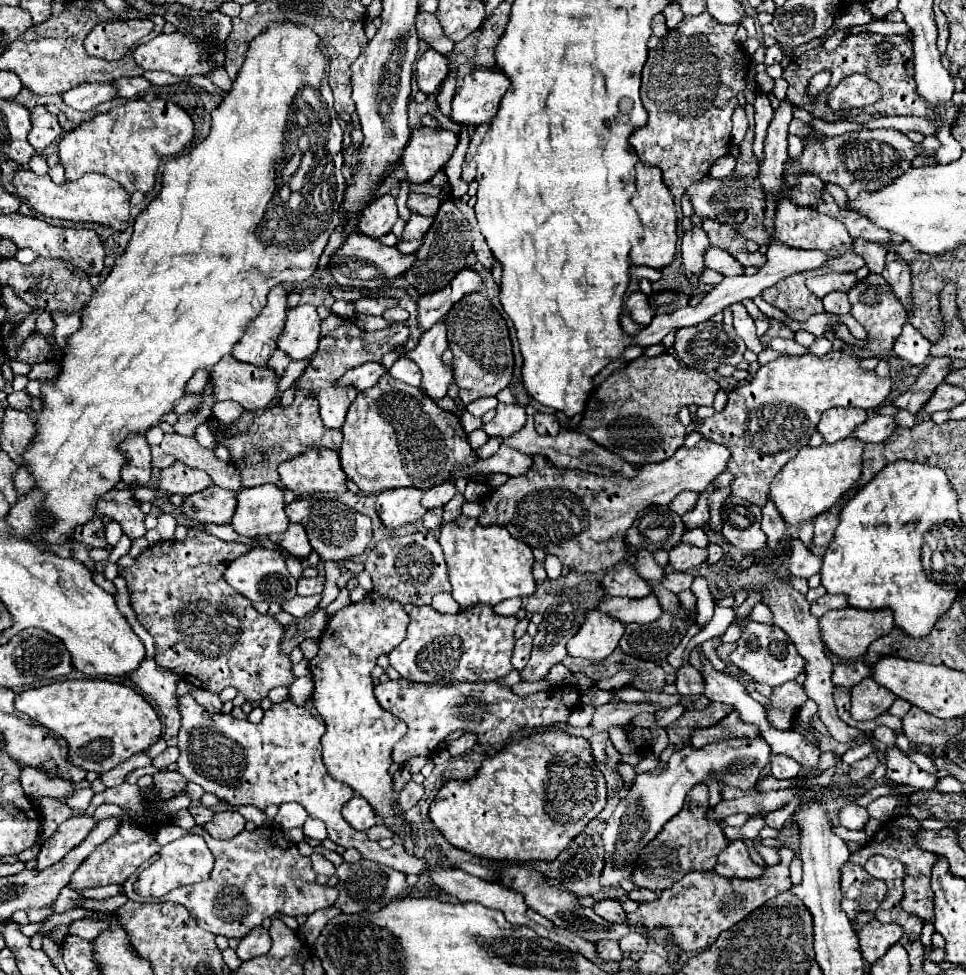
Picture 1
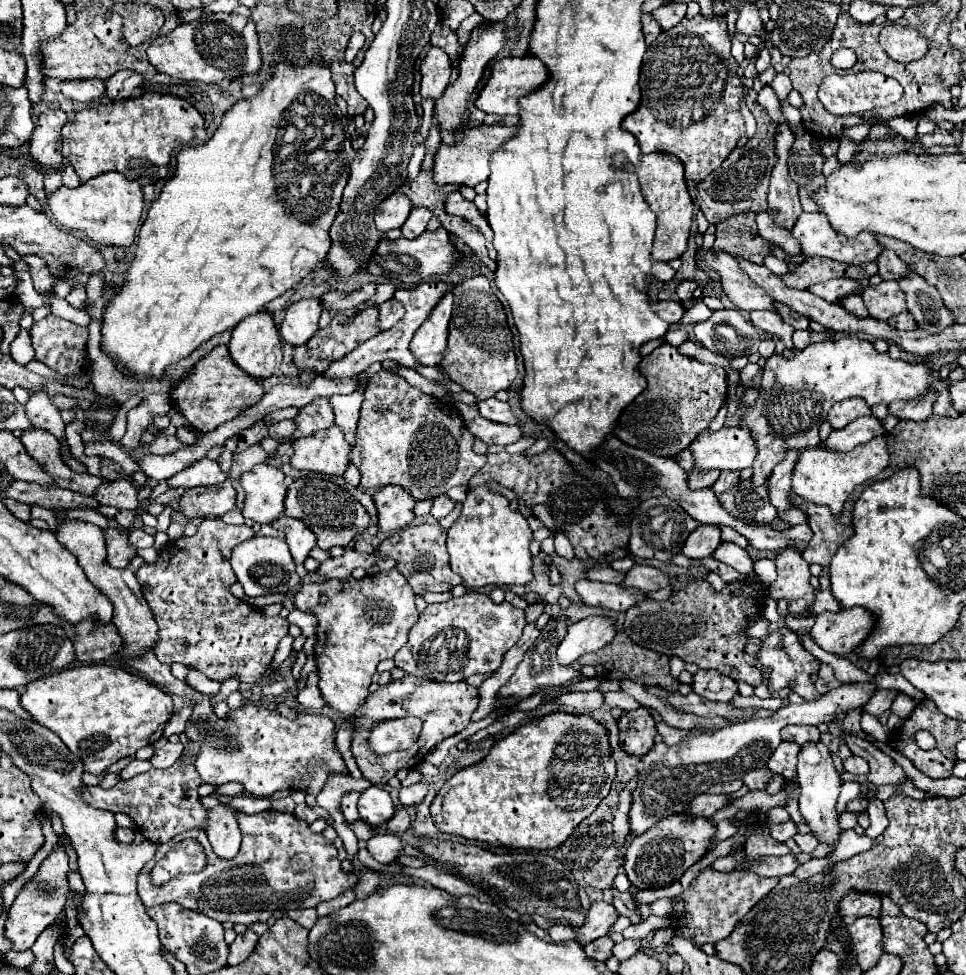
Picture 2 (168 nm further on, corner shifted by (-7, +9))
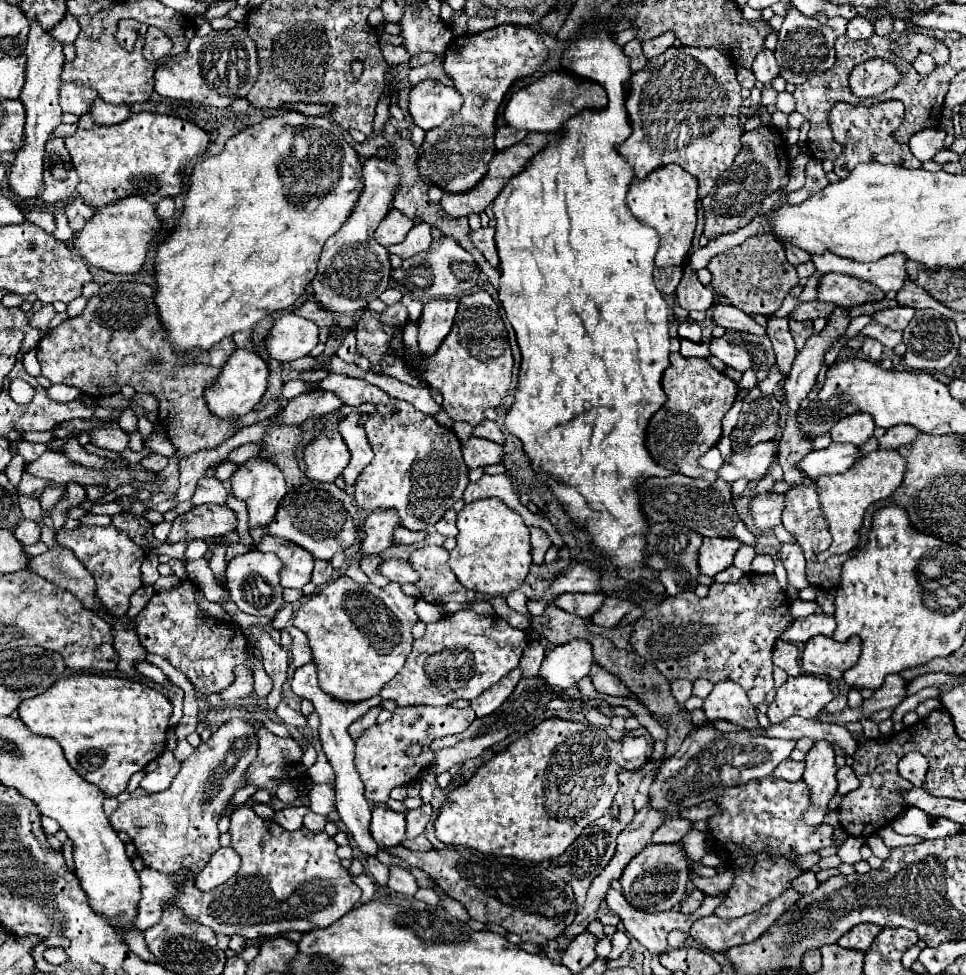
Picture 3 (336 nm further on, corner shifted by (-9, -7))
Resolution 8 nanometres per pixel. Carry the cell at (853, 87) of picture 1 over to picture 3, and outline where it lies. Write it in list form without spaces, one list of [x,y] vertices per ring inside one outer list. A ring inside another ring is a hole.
[[[897,100],[881,102],[875,106],[851,106],[851,104],[837,104],[829,112],[829,126],[833,130],[833,140],[843,146],[843,154],[835,162],[835,174],[845,178],[855,164],[859,162],[881,162],[881,164],[899,164],[907,168],[919,168],[921,162],[911,154],[909,146],[899,146],[893,138],[893,132],[903,122],[903,104]]]

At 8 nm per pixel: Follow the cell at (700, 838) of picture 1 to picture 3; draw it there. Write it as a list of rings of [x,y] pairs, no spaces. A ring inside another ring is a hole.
[[[649,844],[631,860],[631,864],[625,866],[619,882],[623,888],[625,900],[643,912],[667,912],[673,910],[683,898],[685,898],[685,886],[687,886],[687,866],[685,860],[687,854],[679,844],[667,846],[667,844]]]

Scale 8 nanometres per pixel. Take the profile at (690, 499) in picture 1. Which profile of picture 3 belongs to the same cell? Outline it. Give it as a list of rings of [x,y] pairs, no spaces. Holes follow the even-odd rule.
[[[677,352],[671,354],[671,366],[663,374],[663,390],[669,400],[647,428],[647,448],[653,460],[671,472],[705,478],[713,484],[717,474],[699,468],[699,458],[719,442],[721,420],[737,398],[737,384],[723,372],[717,372],[707,360],[685,358]]]

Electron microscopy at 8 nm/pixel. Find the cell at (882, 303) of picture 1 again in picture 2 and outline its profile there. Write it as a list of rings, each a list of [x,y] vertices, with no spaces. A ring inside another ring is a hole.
[[[883,280],[879,284],[869,284],[863,288],[863,302],[869,310],[869,316],[879,320],[889,320],[895,314],[907,312],[905,294],[901,292],[895,280]]]

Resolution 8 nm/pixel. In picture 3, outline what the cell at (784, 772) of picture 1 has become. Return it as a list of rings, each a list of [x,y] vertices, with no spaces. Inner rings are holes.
[[[783,760],[777,768],[775,768],[775,772],[773,772],[773,776],[775,778],[781,778],[781,780],[789,780],[789,782],[797,782],[797,780],[801,780],[801,776],[803,776],[803,762],[793,762],[793,760]]]

